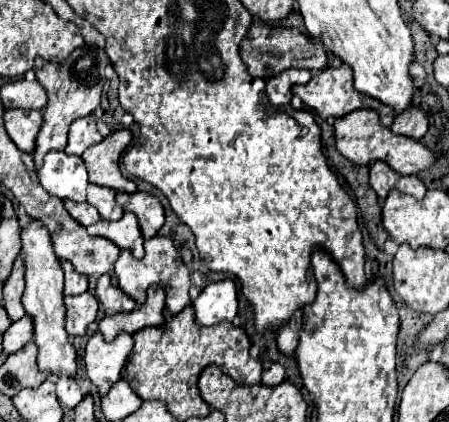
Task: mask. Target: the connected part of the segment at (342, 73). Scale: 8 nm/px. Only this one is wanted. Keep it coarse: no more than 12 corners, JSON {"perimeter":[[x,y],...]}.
{"perimeter":[[349,65],[325,67],[293,93],[323,119],[357,109],[395,119],[389,105],[357,93]]}

